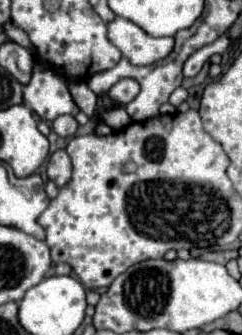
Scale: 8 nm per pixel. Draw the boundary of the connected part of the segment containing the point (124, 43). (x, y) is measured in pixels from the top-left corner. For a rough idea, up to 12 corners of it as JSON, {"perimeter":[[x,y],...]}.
{"perimeter":[[127,18],[109,24],[109,40],[131,64],[155,64],[173,38],[155,38]]}

